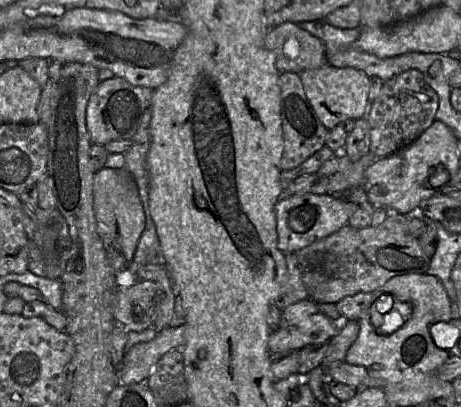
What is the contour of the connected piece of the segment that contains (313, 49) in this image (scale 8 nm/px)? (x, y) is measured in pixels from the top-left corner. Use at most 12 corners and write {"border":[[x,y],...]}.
{"border":[[301,25],[270,28],[265,47],[282,73],[327,63],[324,43]]}

